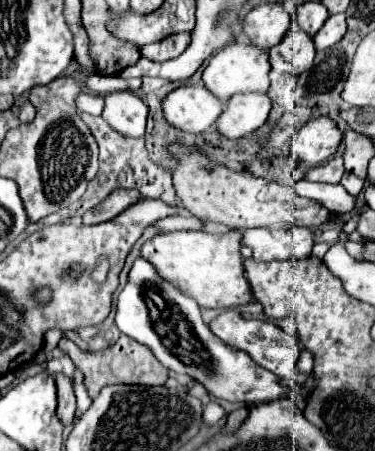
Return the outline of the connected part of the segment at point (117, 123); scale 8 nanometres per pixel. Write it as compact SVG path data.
M113 92L105 96L105 122L127 138L141 138L145 134L147 106L133 92Z

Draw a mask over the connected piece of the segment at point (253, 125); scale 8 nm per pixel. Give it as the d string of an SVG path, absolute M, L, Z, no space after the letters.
M235 94L217 118L215 128L221 136L237 140L263 126L269 110L271 100L267 94Z

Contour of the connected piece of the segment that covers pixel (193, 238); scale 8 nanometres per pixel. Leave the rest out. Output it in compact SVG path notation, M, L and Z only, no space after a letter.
M229 230L225 234L213 232L167 232L147 240L141 256L153 264L157 274L193 298L201 308L235 308L249 304L253 298L251 286L245 278L241 258L241 234Z

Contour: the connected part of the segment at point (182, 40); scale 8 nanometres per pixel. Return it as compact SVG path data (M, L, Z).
M189 32L185 34L173 34L165 40L161 40L159 44L149 44L147 48L141 50L141 54L153 62L165 62L165 60L171 60L171 58L177 58L179 54L183 54L183 50L187 48L189 44Z

